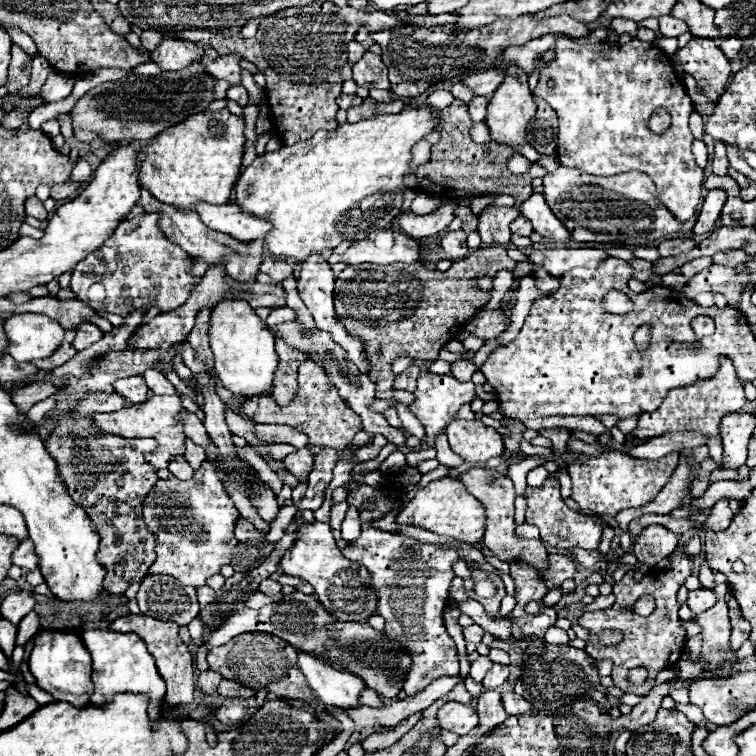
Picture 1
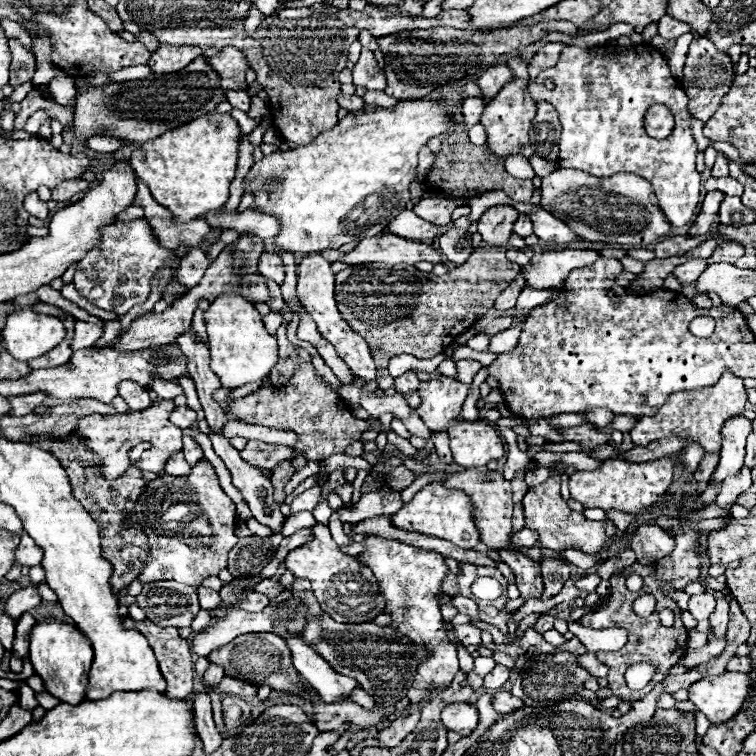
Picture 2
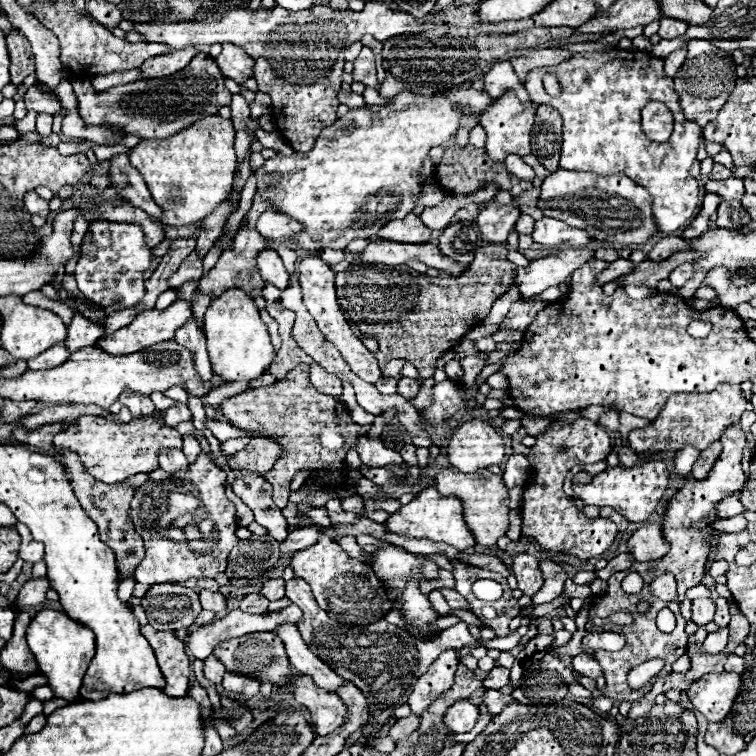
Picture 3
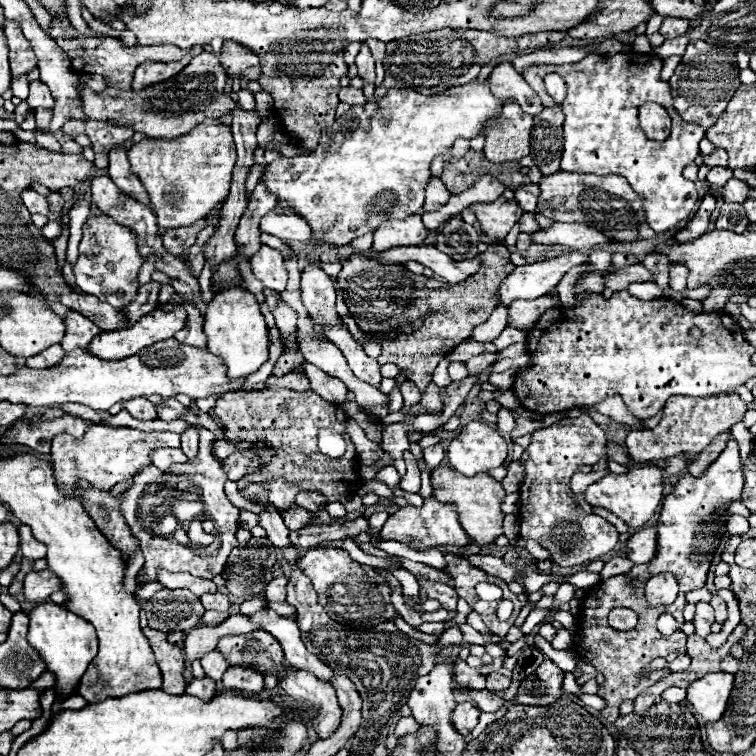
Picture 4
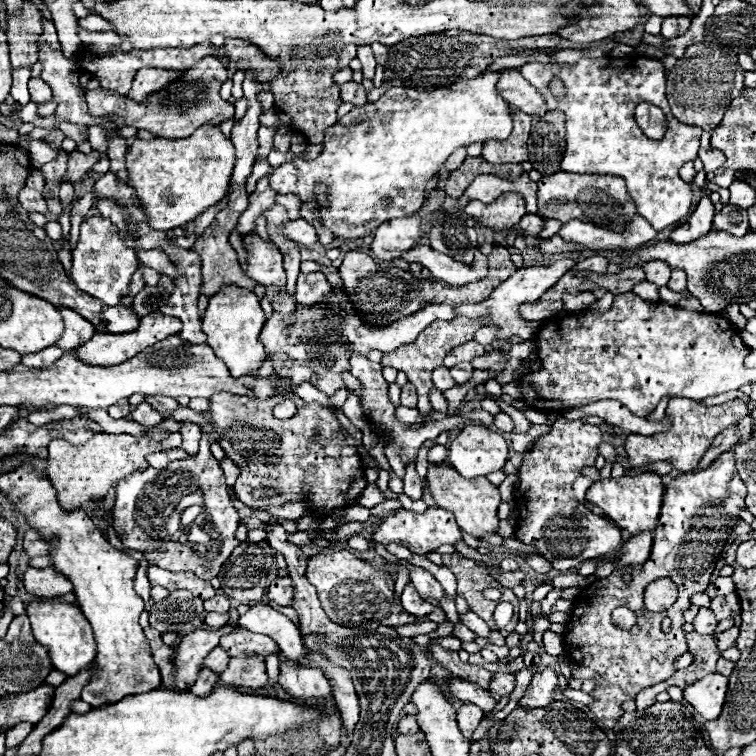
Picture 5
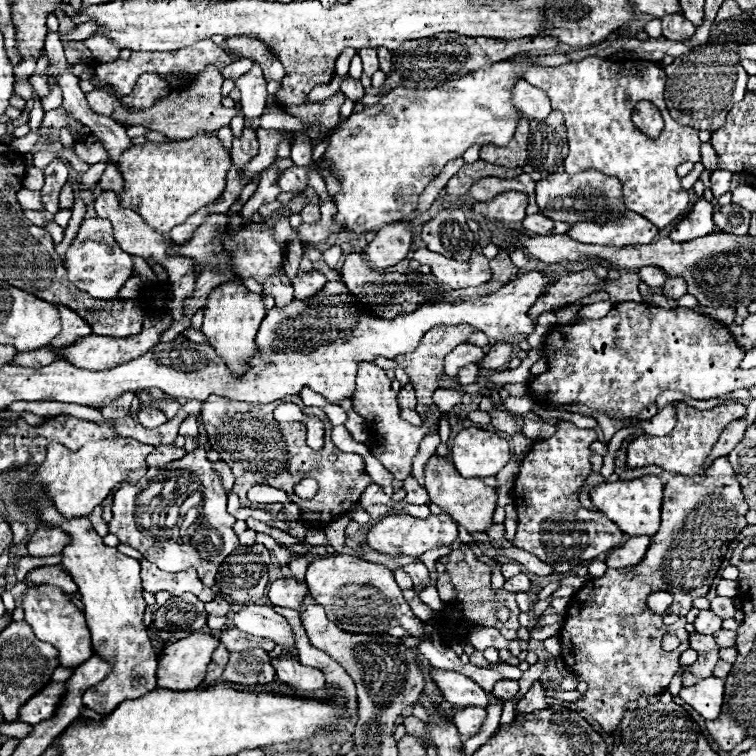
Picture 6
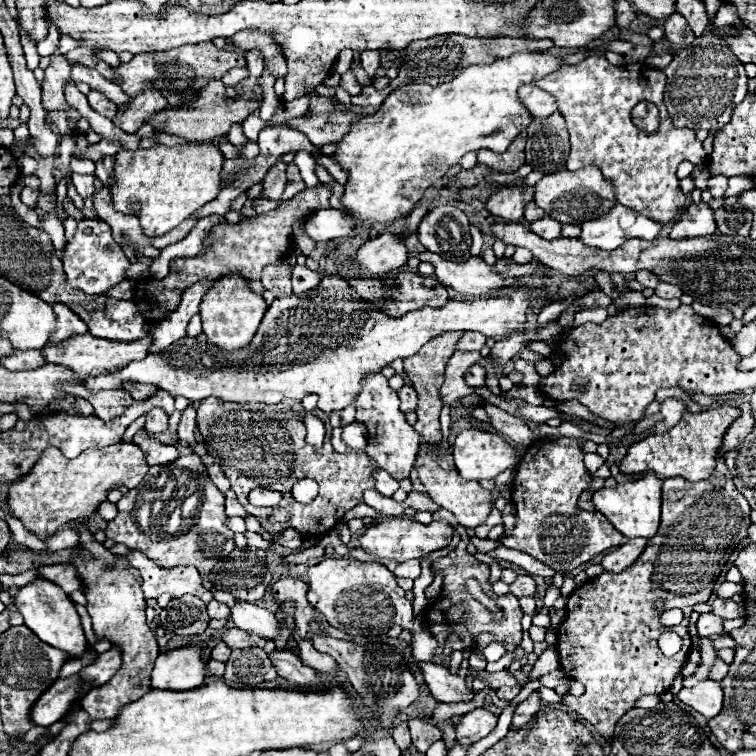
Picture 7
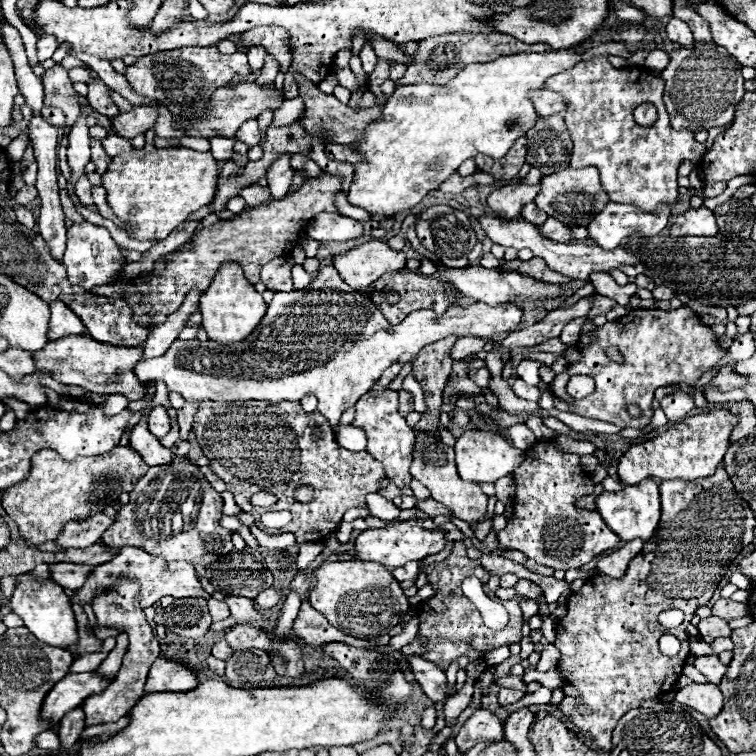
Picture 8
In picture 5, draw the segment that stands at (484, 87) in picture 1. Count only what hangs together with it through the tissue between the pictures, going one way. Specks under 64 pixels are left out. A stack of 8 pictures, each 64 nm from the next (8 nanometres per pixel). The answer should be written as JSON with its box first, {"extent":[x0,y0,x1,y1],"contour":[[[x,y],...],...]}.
{"extent":[498,70,548,116],"contour":[[[502,70],[502,78],[498,82],[498,92],[508,100],[508,104],[530,116],[544,116],[548,112],[544,96],[530,86],[518,70]]]}

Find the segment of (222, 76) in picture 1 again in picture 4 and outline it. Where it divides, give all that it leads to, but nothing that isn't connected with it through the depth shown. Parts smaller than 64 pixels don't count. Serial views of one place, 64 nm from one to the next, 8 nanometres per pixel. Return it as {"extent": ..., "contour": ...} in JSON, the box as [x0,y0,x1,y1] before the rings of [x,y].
{"extent":[220,40,260,80],"contour":[[[226,40],[222,46],[220,62],[226,68],[226,72],[236,78],[242,76],[242,80],[258,80],[260,78],[260,58],[242,44],[236,44],[232,40]]]}

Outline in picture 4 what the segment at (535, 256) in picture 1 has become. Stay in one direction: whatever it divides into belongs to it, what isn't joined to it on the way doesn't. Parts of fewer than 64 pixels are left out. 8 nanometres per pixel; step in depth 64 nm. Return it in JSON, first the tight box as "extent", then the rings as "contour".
{"extent":[498,252,586,308],"contour":[[[568,252],[544,262],[516,266],[516,270],[498,288],[498,304],[510,308],[516,300],[536,300],[546,296],[570,268],[580,266],[584,260],[586,254]]]}

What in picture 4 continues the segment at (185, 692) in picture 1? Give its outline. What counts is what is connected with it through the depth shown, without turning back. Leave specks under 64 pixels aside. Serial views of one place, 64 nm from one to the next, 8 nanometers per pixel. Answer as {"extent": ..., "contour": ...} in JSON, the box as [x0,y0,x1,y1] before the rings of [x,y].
{"extent":[142,626,186,694],"contour":[[[148,626],[142,632],[150,640],[150,646],[152,646],[154,656],[158,660],[158,666],[162,670],[162,676],[164,676],[162,690],[168,694],[184,694],[184,688],[186,688],[186,682],[182,676],[184,652],[176,644],[168,644],[164,632],[152,630]]]}

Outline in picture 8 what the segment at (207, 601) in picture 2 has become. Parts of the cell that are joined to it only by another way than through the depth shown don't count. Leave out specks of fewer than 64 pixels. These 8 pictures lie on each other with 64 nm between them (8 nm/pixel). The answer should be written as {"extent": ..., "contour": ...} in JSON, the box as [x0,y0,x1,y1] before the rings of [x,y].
{"extent":[208,598,230,620],"contour":[[[210,598],[208,600],[208,608],[210,608],[210,614],[212,614],[212,620],[224,620],[224,618],[230,616],[230,610],[226,608],[226,602]]]}

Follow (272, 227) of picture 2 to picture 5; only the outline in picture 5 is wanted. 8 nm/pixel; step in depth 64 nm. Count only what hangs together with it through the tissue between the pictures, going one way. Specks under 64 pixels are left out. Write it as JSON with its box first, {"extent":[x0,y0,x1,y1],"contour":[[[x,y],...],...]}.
{"extent":[286,220,318,246],"contour":[[[296,220],[296,222],[288,222],[286,226],[286,236],[294,242],[298,242],[300,246],[312,246],[318,242],[318,230],[308,224],[306,220]]]}

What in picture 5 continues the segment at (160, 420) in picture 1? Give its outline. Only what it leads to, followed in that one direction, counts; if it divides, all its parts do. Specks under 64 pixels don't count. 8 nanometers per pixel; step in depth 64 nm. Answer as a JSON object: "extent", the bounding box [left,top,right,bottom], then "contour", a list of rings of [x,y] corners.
{"extent":[44,432,182,512],"contour":[[[180,432],[171,433],[161,442],[152,442],[148,438],[134,438],[130,434],[96,434],[86,444],[74,446],[66,440],[54,440],[48,446],[48,464],[44,468],[44,476],[52,482],[58,502],[62,510],[74,512],[80,508],[86,508],[90,502],[100,500],[108,494],[112,486],[118,484],[118,480],[126,478],[128,474],[134,474],[138,470],[146,470],[146,456],[156,450],[167,450],[182,446]]]}

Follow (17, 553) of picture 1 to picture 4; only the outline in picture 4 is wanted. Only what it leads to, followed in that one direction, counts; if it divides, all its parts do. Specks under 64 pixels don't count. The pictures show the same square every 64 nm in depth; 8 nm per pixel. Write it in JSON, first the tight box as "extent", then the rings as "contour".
{"extent":[18,524,46,560],"contour":[[[22,524],[18,530],[20,530],[20,546],[22,546],[24,558],[30,558],[30,560],[46,558],[46,546],[32,536],[32,530],[26,524]]]}

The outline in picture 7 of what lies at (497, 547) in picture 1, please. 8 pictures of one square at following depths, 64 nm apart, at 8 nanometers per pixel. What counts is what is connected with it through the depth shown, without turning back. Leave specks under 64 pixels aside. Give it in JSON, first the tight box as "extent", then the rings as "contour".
{"extent":[416,440,492,528],"contour":[[[424,440],[420,442],[420,450],[416,456],[416,470],[418,470],[418,478],[420,482],[426,486],[428,496],[442,508],[450,510],[458,524],[464,528],[476,528],[482,522],[486,522],[490,510],[492,510],[492,502],[490,502],[490,492],[484,490],[478,482],[474,480],[462,480],[458,476],[458,470],[454,466],[454,458],[450,450],[440,450],[438,444],[426,444]]]}

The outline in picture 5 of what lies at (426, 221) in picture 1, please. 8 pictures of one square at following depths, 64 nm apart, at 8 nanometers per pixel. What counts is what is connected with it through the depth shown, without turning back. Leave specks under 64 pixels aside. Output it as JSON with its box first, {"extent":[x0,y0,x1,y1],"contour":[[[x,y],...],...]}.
{"extent":[370,214,422,264],"contour":[[[414,214],[410,218],[398,218],[382,224],[374,232],[374,242],[370,244],[372,258],[382,264],[400,258],[406,250],[414,248],[416,242],[422,238],[420,220],[422,216]]]}

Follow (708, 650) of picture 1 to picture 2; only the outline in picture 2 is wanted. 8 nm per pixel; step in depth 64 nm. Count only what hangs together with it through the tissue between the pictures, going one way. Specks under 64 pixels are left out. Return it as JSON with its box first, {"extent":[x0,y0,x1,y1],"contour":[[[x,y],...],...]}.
{"extent":[710,598,728,636],"contour":[[[718,598],[718,606],[712,612],[710,622],[712,622],[712,634],[714,636],[726,634],[726,626],[728,626],[728,600],[726,598]]]}

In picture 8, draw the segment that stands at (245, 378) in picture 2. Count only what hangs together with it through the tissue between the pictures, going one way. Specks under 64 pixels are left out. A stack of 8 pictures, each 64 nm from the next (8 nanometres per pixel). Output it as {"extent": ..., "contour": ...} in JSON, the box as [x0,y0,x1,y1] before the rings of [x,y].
{"extent":[200,262,266,344],"contour":[[[224,262],[222,268],[216,272],[212,284],[200,296],[200,310],[202,310],[202,328],[208,332],[208,338],[220,344],[232,344],[244,340],[254,326],[266,314],[266,302],[262,294],[254,290],[254,286],[244,278],[242,268],[234,262]]]}

